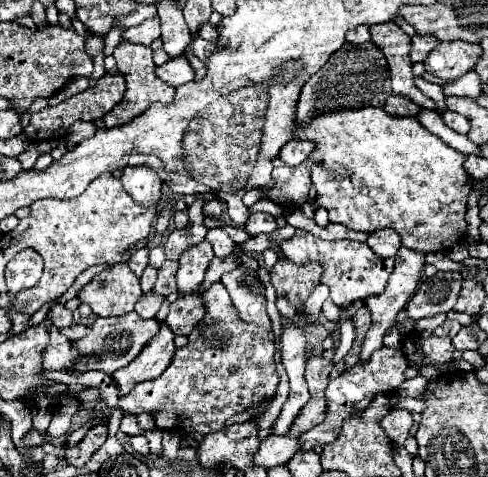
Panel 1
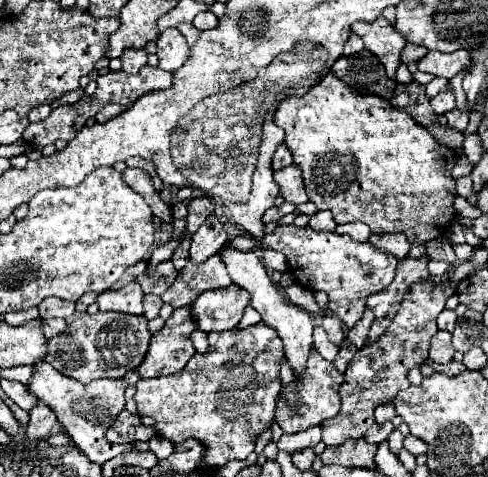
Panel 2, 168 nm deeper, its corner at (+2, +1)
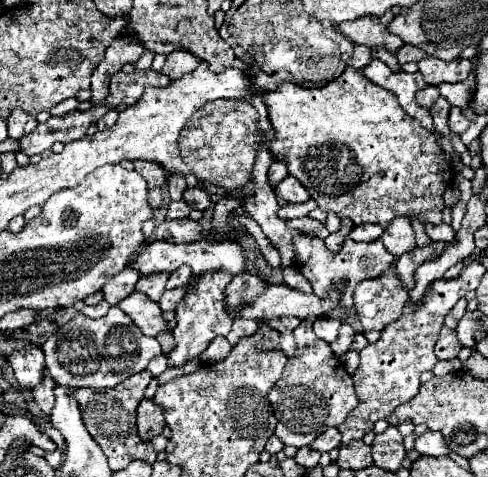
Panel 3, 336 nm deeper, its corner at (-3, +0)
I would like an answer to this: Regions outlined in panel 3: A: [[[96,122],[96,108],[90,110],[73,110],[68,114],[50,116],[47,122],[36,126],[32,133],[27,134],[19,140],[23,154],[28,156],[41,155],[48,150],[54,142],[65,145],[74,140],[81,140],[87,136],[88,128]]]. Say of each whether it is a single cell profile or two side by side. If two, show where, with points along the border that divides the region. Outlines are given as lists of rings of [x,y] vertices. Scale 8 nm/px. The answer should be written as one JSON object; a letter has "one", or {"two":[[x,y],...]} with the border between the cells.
{"A":"one"}

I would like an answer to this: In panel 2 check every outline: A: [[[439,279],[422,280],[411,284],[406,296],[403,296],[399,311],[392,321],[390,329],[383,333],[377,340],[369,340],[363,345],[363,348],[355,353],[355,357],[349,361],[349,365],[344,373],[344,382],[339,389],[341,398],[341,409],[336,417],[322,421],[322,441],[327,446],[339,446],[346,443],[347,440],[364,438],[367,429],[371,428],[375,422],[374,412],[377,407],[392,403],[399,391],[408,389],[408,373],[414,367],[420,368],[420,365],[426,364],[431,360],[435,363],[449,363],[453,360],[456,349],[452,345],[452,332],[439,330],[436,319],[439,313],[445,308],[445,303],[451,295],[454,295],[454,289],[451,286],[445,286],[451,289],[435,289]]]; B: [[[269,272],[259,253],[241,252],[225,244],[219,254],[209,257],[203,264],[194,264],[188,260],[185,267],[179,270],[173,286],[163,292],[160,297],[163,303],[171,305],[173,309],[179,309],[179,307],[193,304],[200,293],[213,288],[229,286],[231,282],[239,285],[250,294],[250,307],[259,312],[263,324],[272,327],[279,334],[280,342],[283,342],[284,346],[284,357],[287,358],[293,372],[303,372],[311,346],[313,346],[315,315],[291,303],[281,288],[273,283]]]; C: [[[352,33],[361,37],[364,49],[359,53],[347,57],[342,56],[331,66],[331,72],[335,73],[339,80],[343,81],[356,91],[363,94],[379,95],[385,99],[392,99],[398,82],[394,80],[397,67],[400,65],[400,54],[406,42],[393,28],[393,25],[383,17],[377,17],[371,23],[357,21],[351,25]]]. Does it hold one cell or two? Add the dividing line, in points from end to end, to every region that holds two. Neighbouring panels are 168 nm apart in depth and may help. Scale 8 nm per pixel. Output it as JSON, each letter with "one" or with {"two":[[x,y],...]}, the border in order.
{"A":{"two":[[439,330],[429,341],[429,359]]},"B":{"two":[[219,254],[227,275],[232,281]]},"C":{"two":[[364,49],[367,49],[383,66],[385,72],[393,78]]}}

